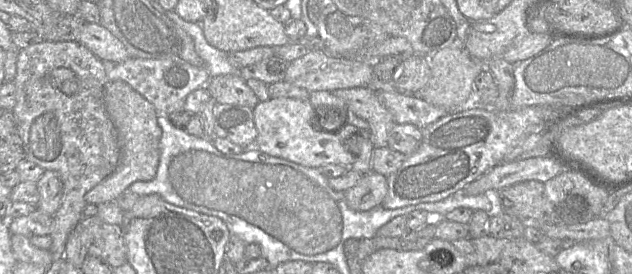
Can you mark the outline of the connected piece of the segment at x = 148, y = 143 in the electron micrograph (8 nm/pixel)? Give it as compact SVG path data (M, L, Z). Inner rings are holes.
M109 81L104 87L103 97L107 113L119 136L121 157L113 173L86 193L86 203L96 205L115 201L136 181L151 181L155 178L162 136L155 107L129 84L124 81Z

